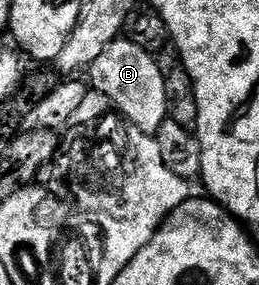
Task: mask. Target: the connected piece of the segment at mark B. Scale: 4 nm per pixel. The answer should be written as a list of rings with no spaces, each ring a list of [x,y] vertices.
[[[116,40],[109,48],[105,48],[105,52],[101,52],[101,56],[97,56],[97,60],[89,67],[90,74],[90,85],[109,96],[112,107],[126,121],[141,132],[158,135],[159,129],[169,118],[167,97],[165,80],[159,71],[158,61],[148,50],[137,48],[137,44],[129,40]]]

